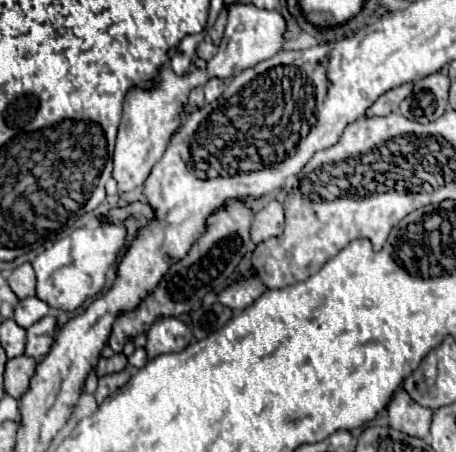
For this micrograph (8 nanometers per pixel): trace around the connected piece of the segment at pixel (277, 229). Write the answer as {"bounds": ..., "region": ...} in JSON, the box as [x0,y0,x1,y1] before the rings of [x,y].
{"bounds":[251,201,283,243],"region":[[[269,201],[267,207],[263,207],[259,213],[255,213],[251,223],[251,239],[255,243],[267,241],[271,237],[277,237],[283,233],[283,205],[279,201]]]}

